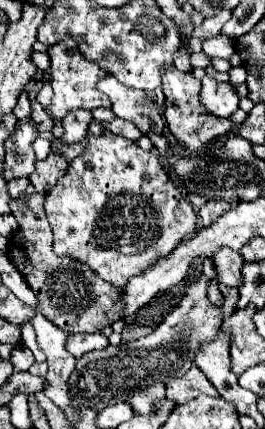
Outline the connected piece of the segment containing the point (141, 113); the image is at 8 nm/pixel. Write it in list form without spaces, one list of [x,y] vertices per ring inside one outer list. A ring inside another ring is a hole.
[[[103,78],[99,82],[99,90],[109,96],[115,116],[133,122],[145,136],[149,136],[151,132],[163,134],[163,118],[147,92],[127,88],[117,78]]]

